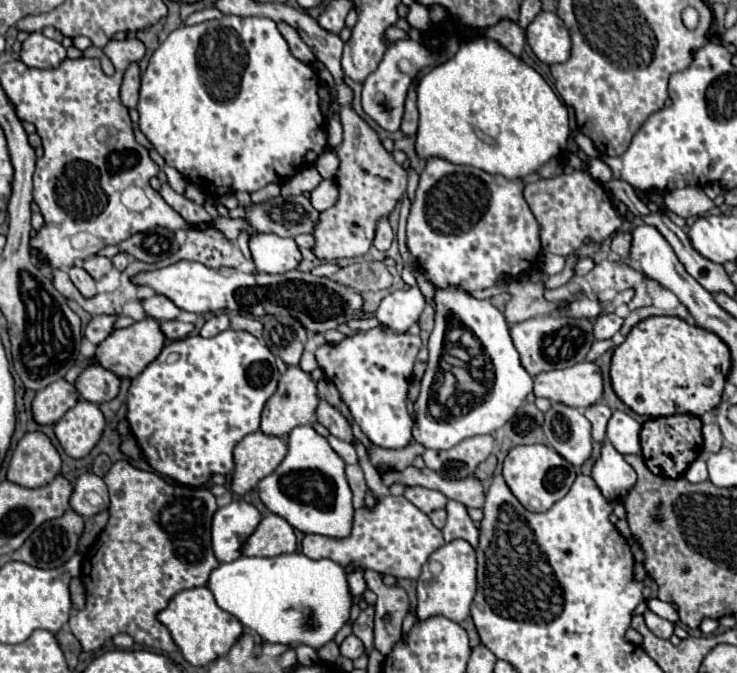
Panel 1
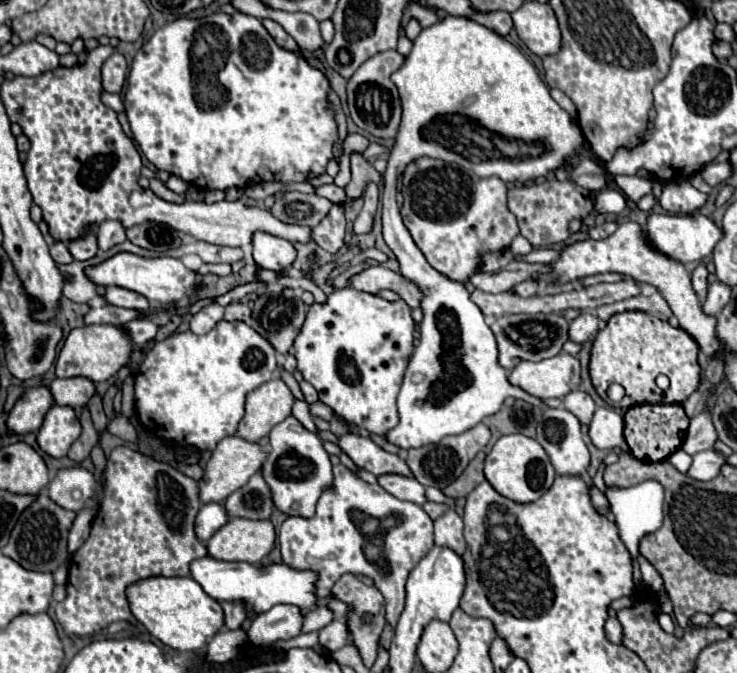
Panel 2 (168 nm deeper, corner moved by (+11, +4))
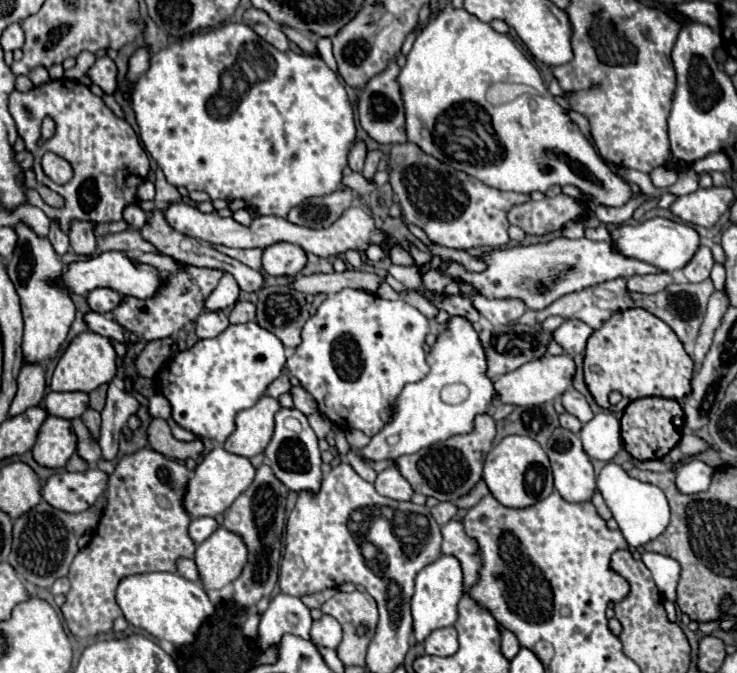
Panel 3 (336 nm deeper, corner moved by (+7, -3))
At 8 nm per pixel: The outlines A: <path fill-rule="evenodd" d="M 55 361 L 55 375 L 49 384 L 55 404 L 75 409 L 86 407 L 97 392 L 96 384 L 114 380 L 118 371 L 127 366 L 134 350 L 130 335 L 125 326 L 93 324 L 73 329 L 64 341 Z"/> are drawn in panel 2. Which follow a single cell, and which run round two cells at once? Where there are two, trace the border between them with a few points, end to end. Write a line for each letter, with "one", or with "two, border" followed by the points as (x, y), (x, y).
A: two, border (57, 377), (87, 376), (95, 384)

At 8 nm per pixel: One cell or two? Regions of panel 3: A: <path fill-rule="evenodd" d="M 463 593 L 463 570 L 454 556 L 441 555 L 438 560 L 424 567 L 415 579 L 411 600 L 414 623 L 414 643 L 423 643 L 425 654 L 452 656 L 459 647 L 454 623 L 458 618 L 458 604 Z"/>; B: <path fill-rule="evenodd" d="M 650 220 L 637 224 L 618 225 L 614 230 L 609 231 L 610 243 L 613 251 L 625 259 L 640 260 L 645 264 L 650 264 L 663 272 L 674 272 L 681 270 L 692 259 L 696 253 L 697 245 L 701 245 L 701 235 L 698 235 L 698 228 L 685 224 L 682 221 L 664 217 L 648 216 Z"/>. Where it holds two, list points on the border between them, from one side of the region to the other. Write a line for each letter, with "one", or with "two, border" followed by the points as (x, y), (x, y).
A: two, border (453, 625), (437, 627), (423, 642)
B: one

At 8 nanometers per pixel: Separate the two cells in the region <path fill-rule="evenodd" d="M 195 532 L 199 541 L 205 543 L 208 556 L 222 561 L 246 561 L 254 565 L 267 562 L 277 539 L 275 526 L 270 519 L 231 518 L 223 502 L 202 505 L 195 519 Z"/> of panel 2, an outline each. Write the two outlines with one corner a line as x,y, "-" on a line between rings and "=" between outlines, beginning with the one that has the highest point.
223,502
203,504
195,519
196,537
201,543
207,543
230,519
=
233,517
208,540
208,556
222,561
263,564
276,545
277,532
270,519

